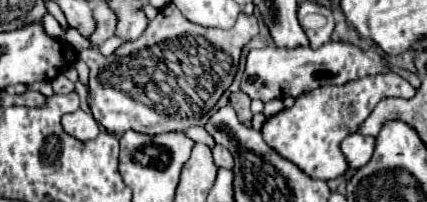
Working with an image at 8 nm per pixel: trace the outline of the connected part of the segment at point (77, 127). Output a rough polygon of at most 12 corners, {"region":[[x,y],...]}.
{"region":[[82,109],[62,115],[62,127],[80,141],[100,133],[92,113]]}

